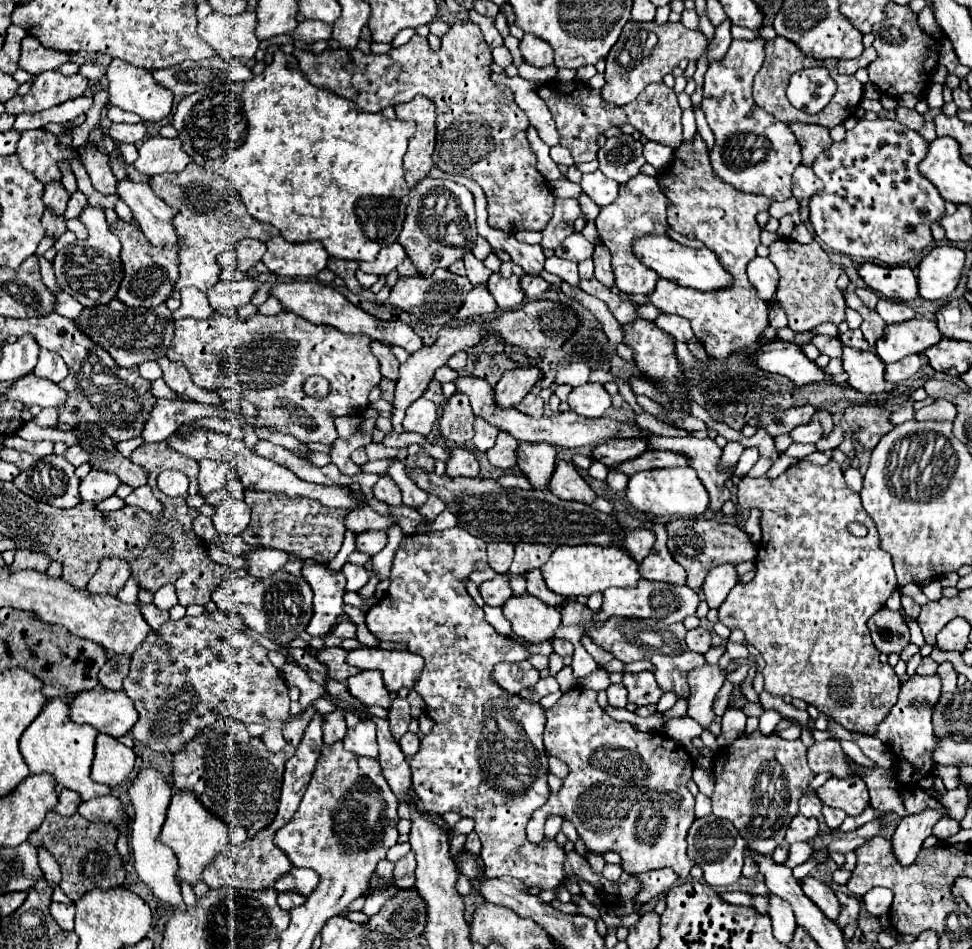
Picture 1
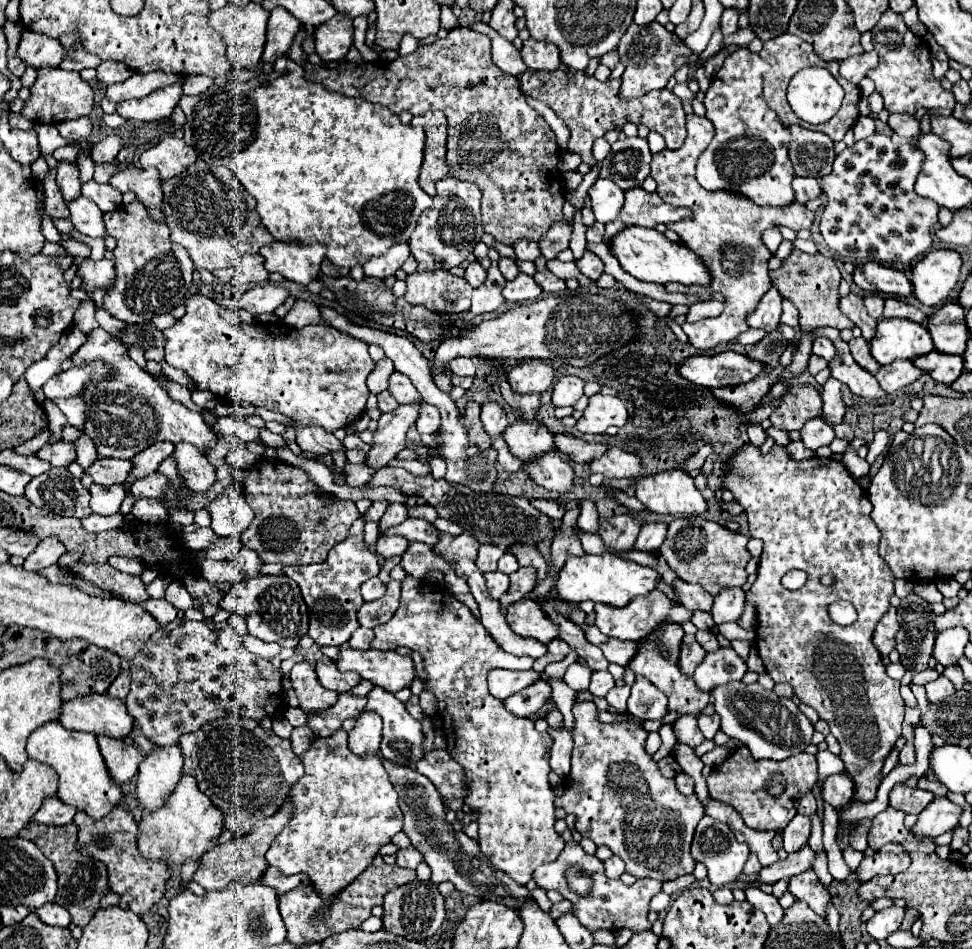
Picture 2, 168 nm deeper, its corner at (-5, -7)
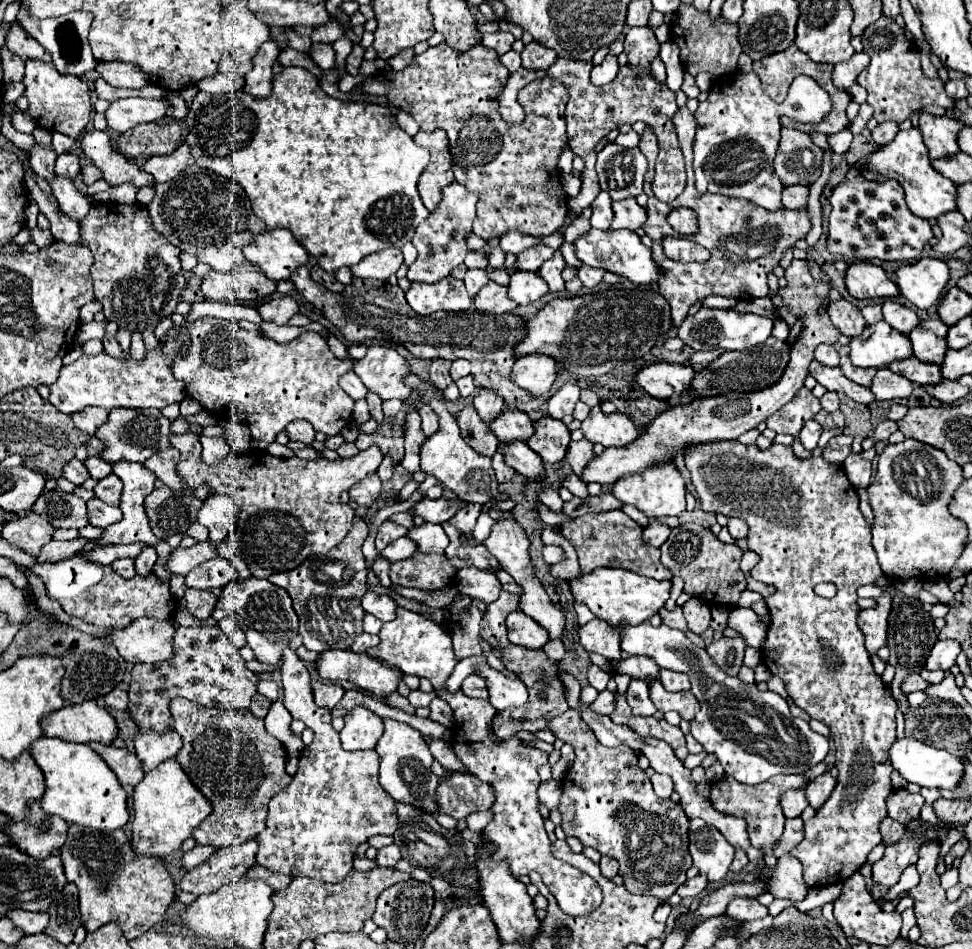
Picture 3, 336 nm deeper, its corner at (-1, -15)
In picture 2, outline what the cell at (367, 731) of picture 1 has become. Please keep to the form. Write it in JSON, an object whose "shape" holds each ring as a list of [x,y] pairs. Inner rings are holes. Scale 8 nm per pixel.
{"shape":[[[365,710],[357,716],[353,730],[349,732],[349,748],[363,756],[379,752],[381,742],[381,716],[373,710]]]}

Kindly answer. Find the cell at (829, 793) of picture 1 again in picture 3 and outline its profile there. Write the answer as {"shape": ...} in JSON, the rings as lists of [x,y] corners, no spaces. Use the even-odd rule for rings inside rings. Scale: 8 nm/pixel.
{"shape":[[[821,774],[821,776],[813,778],[807,784],[807,788],[805,788],[805,796],[807,796],[809,806],[813,806],[815,810],[819,810],[821,804],[825,804],[825,800],[831,796],[835,784],[837,784],[835,778],[831,778],[829,774]]]}

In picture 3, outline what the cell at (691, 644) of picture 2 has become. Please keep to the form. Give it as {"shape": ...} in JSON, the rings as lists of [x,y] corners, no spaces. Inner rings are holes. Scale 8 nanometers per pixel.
{"shape":[[[659,668],[659,676],[661,676],[661,684],[669,690],[669,692],[683,692],[691,688],[689,676],[681,674],[681,672],[669,672],[667,668]]]}

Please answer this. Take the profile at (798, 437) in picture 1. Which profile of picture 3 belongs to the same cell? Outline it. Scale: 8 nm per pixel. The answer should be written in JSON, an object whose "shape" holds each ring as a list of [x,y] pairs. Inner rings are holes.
{"shape":[[[809,420],[809,422],[803,426],[803,430],[801,430],[801,434],[799,434],[799,440],[801,440],[801,444],[803,444],[807,450],[813,450],[813,448],[817,448],[817,442],[819,442],[821,432],[823,432],[823,428],[821,428],[815,420]]]}

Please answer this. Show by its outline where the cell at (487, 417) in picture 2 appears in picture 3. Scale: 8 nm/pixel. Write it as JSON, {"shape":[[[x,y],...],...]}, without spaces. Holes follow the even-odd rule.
{"shape":[[[485,388],[475,396],[473,406],[477,408],[477,412],[485,420],[485,424],[493,422],[503,412],[501,396],[497,396],[493,390],[485,390]]]}

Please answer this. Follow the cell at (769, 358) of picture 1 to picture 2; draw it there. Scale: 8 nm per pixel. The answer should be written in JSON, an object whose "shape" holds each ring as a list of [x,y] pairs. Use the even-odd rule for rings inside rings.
{"shape":[[[721,352],[721,354],[697,354],[689,356],[681,366],[679,374],[697,386],[737,386],[741,382],[749,382],[759,376],[765,366],[755,364],[745,354],[737,352]]]}

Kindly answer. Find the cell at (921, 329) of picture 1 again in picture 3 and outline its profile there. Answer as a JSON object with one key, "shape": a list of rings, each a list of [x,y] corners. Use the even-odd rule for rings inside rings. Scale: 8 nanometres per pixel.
{"shape":[[[887,322],[871,324],[861,336],[849,344],[851,362],[859,368],[885,368],[891,362],[913,356],[913,346],[907,334],[897,332]]]}

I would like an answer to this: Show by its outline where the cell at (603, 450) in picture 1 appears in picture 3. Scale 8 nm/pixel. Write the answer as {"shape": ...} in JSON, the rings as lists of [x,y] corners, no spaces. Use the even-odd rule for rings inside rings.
{"shape":[[[541,418],[535,424],[535,434],[527,444],[543,458],[543,462],[563,462],[569,442],[571,436],[561,420],[557,422],[553,418]]]}

